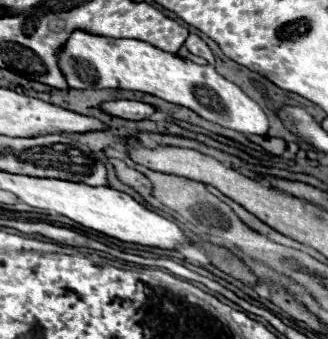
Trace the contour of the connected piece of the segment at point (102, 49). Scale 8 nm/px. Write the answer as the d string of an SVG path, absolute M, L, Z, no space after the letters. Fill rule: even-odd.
M74 31L60 53L60 69L74 89L130 89L156 95L174 105L186 107L206 121L234 129L244 135L266 135L268 117L238 85L216 73L212 65L196 65L178 55L164 53L150 43L132 39L108 39Z

